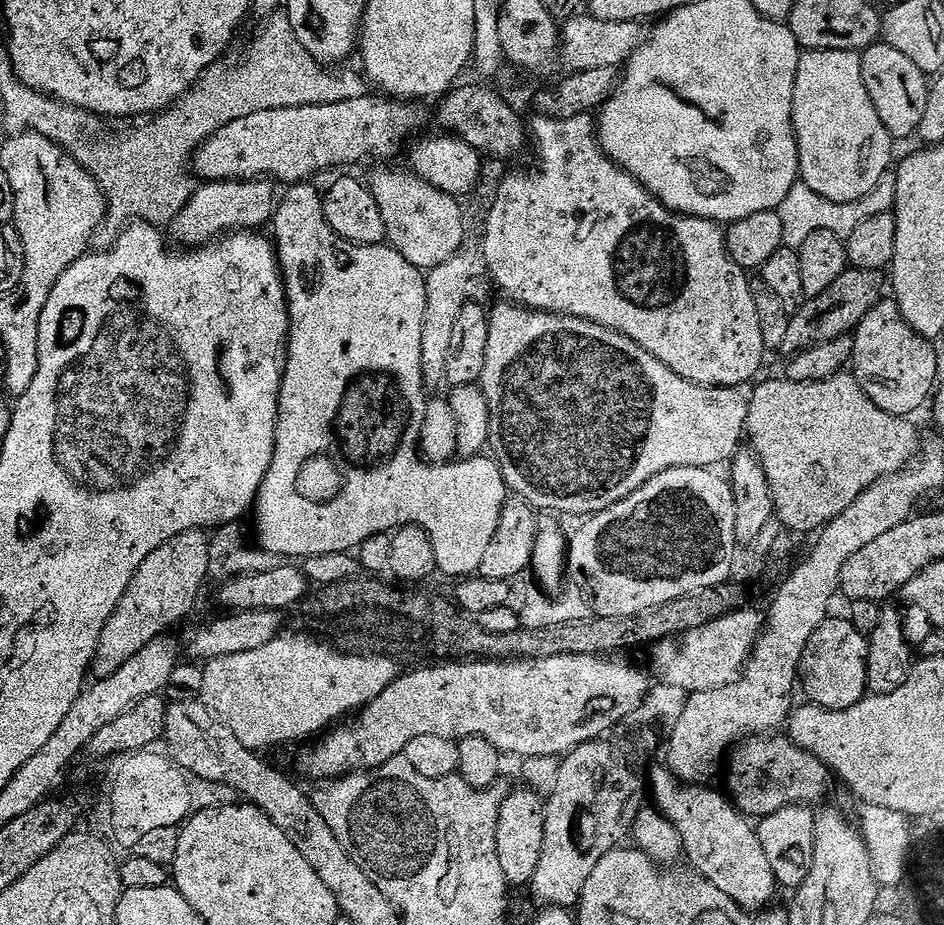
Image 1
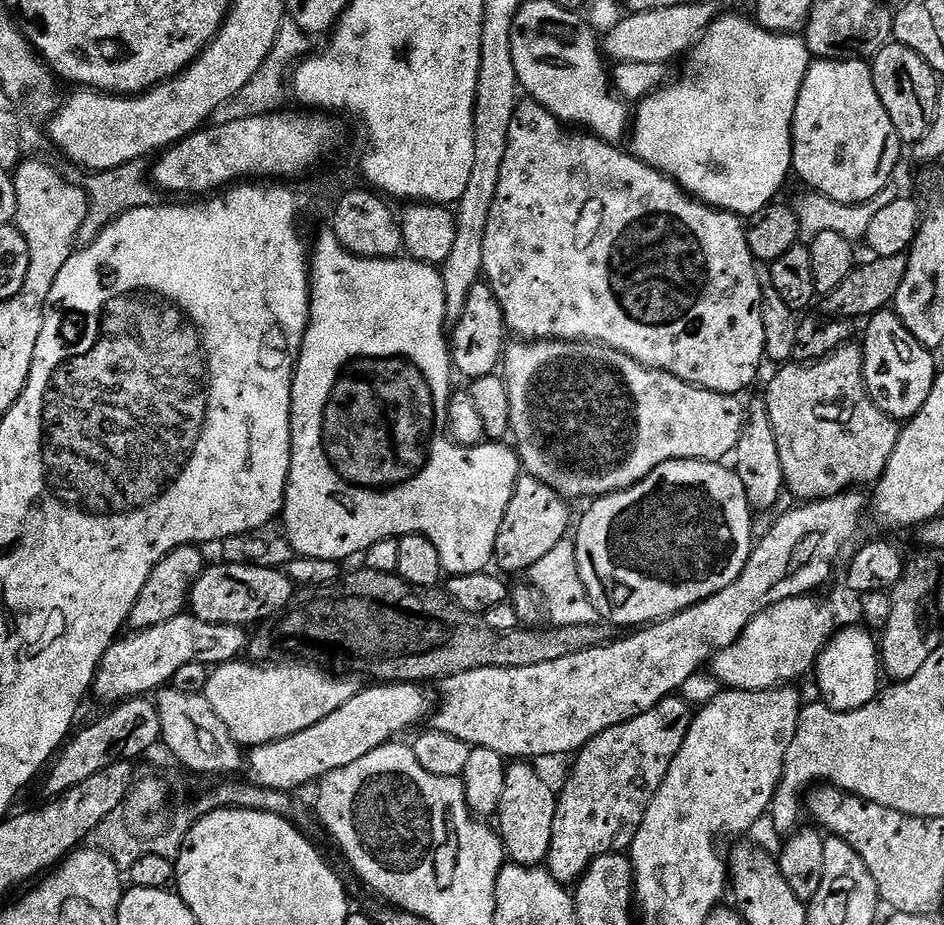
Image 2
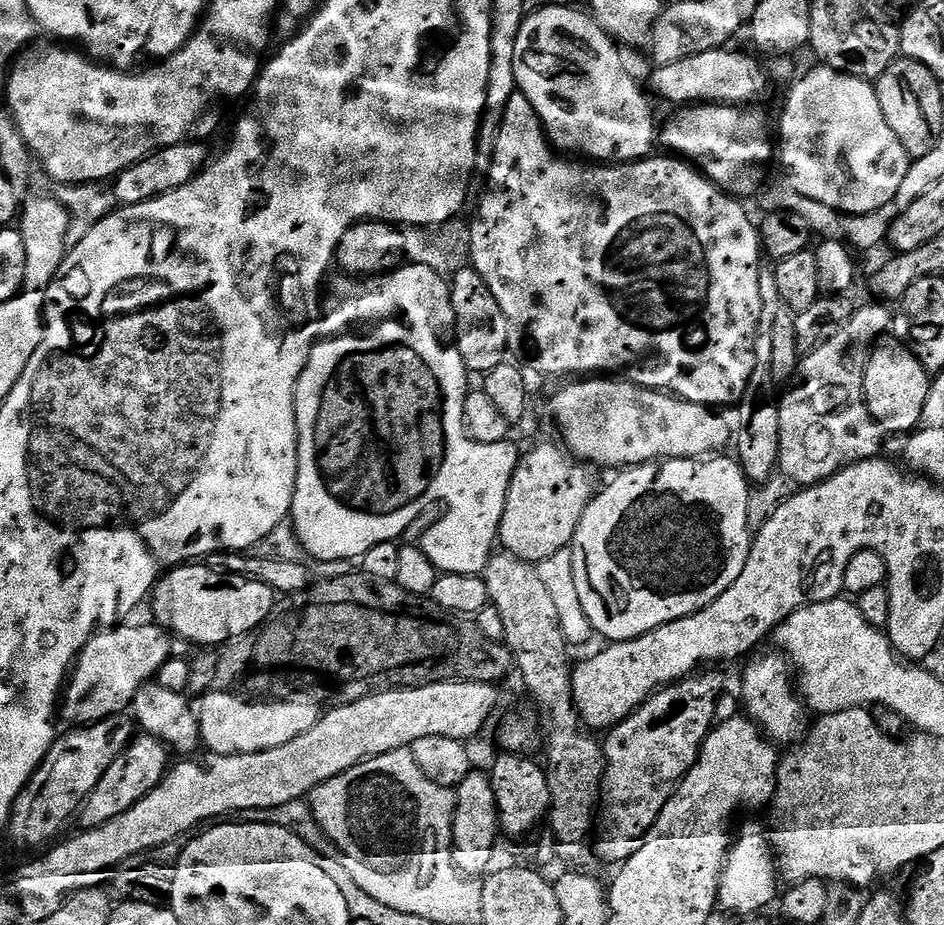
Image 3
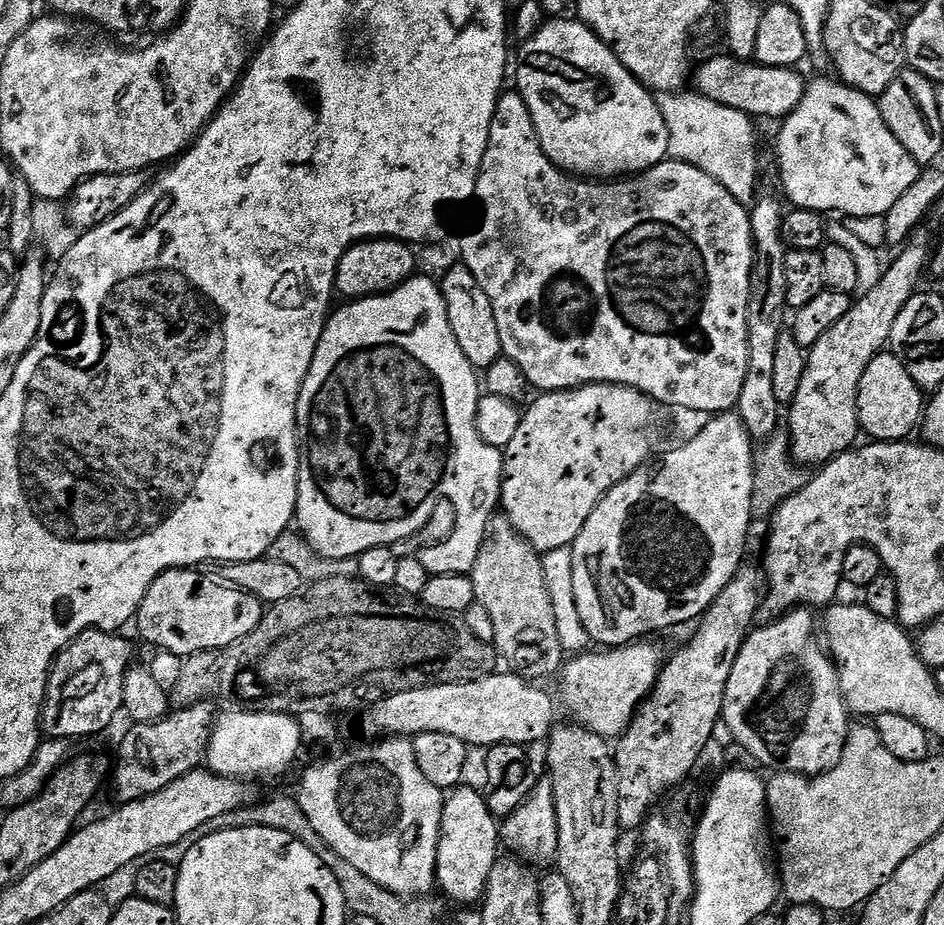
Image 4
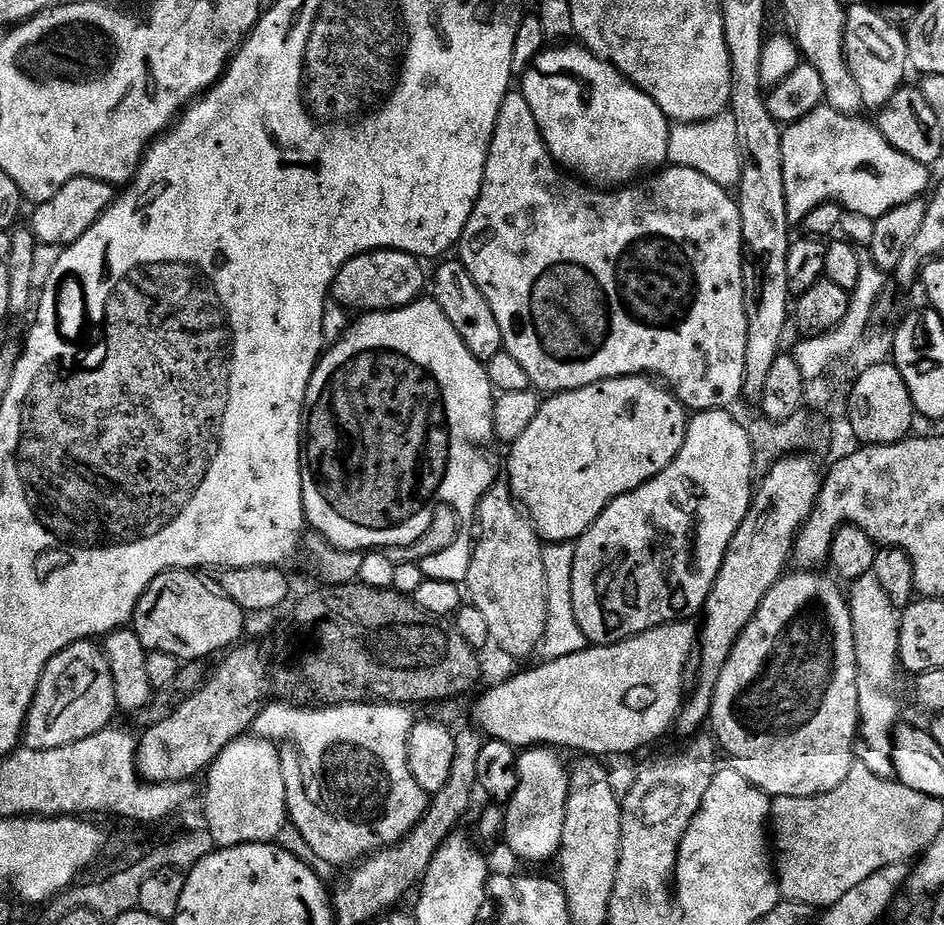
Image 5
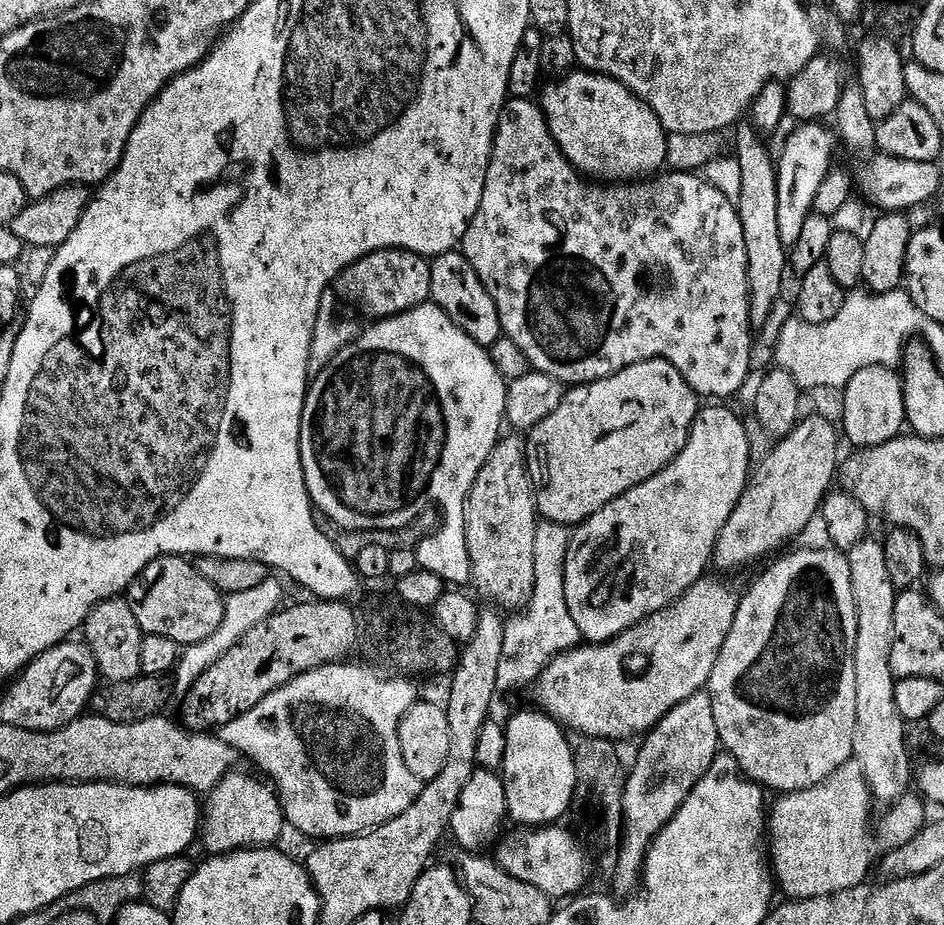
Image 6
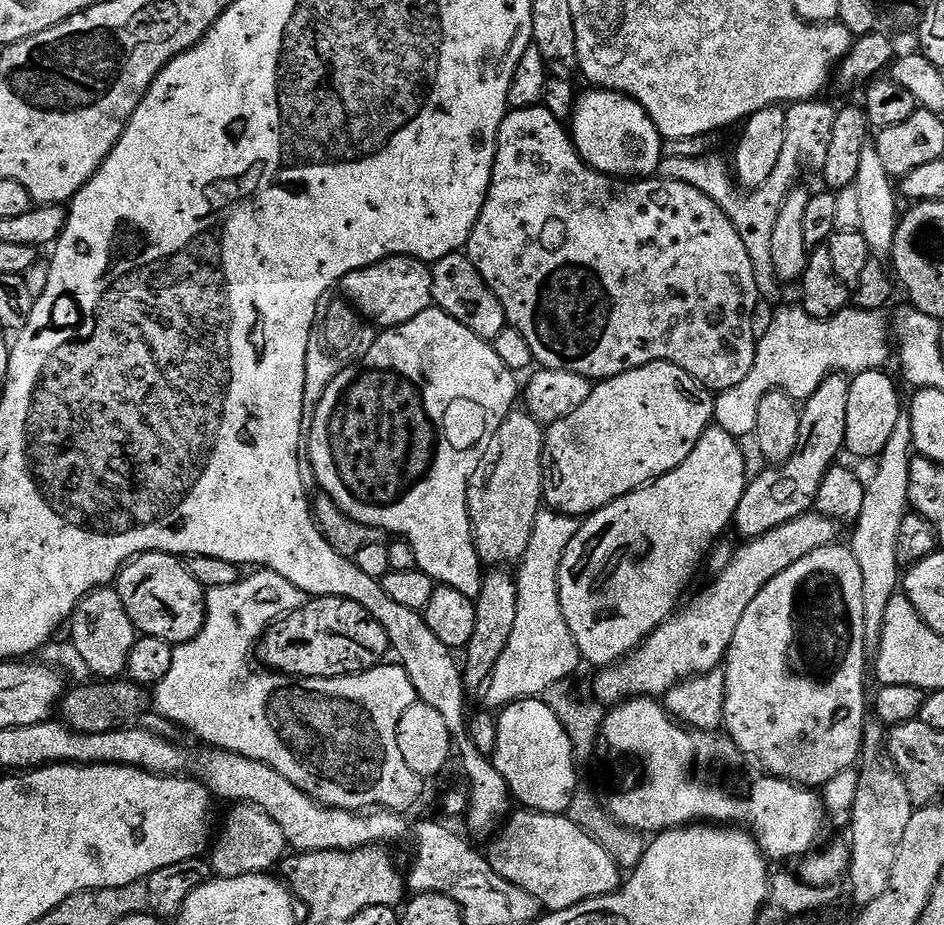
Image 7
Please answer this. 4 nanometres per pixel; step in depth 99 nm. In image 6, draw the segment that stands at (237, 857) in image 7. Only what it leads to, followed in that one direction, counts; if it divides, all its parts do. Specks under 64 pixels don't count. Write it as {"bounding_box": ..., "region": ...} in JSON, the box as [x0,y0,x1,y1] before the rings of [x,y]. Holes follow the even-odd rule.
{"bounding_box":[202,770,286,856],"region":[[[233,770],[207,797],[208,804],[206,800],[202,808],[202,844],[204,840],[204,848],[208,854],[223,856],[226,852],[266,848],[277,843],[275,840],[286,829],[284,809],[279,795],[261,780]]]}

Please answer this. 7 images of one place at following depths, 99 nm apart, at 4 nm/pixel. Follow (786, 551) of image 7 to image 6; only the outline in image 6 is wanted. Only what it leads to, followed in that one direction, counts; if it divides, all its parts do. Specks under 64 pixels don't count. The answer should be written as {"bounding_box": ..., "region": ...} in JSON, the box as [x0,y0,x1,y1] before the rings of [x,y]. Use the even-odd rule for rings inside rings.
{"bounding_box":[534,578,740,742],"region":[[[711,578],[702,579],[669,608],[647,616],[641,624],[628,628],[608,643],[589,643],[556,657],[534,685],[536,700],[540,703],[537,705],[565,729],[584,736],[621,742],[639,732],[639,736],[647,734],[684,699],[707,689],[714,662],[718,662],[718,654],[722,654],[722,646],[739,609],[740,596],[730,585]]]}

